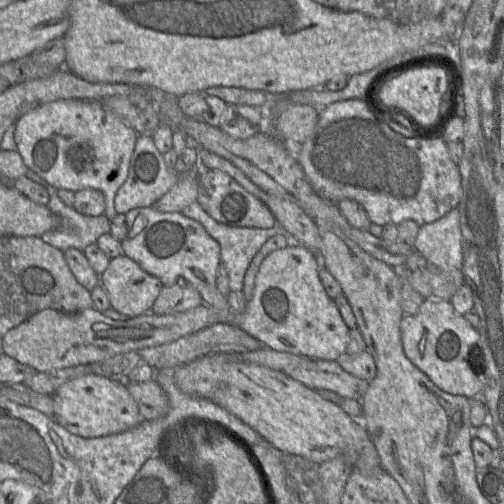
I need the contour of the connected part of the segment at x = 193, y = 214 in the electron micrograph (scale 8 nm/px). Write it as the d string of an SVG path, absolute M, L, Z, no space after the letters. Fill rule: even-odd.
M197 201L184 208L181 213L186 217L201 223L207 232L219 243L221 249L220 261L228 271L230 291L242 291L246 270L255 254L269 238L285 232L279 225L264 229L253 227L231 227L219 223L205 212Z

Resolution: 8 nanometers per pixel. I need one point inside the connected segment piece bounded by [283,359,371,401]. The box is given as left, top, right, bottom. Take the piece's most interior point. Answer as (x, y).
(316, 374)

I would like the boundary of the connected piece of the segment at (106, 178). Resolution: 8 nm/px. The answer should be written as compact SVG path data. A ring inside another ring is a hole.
M61 99L42 104L14 123L17 151L25 165L56 189L96 189L105 197L109 220L117 214L115 195L128 175L138 133L101 100Z

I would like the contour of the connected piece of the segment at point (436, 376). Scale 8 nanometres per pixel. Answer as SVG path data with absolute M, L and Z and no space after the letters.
M424 299L415 314L404 315L400 322L403 351L406 357L442 391L469 399L481 397L484 373L478 369L479 334L464 316L457 313L450 301Z

